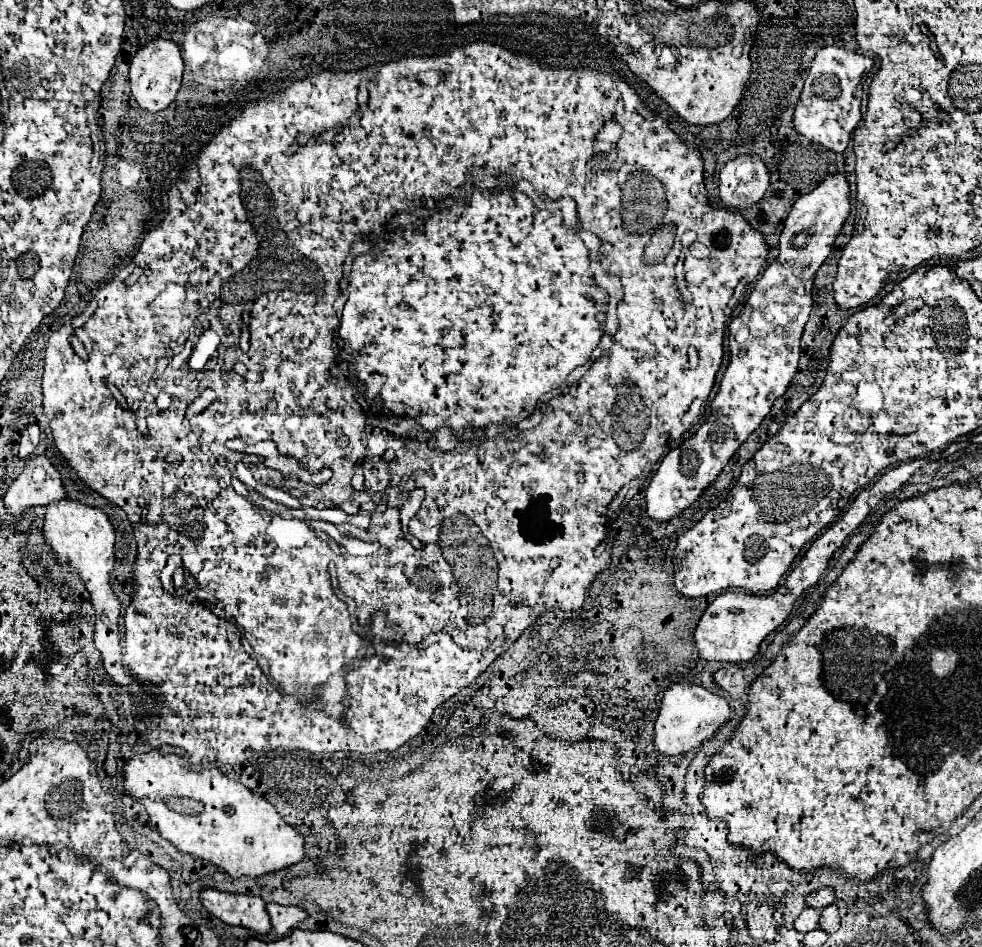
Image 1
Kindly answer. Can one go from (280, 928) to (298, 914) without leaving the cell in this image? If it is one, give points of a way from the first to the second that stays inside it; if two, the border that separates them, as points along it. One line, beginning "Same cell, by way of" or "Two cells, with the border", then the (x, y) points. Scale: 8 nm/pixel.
Same cell, by way of (289, 920)

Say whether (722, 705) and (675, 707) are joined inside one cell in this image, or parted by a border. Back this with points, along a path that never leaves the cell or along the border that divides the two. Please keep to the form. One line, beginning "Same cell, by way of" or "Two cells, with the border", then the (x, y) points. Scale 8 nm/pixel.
Same cell, by way of (699, 710)

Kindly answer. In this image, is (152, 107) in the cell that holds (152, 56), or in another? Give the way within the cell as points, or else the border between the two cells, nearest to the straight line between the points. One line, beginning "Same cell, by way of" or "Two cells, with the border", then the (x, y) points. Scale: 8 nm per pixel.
Same cell, by way of (142, 93)

